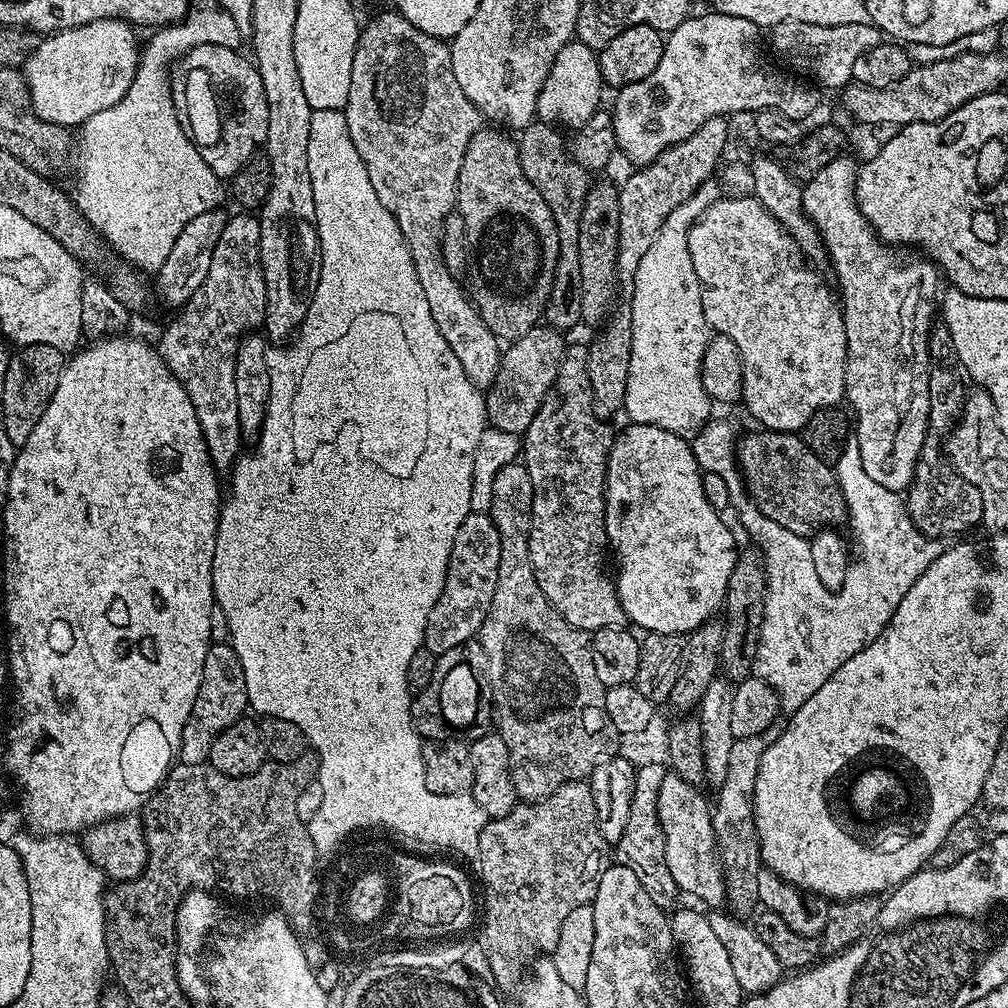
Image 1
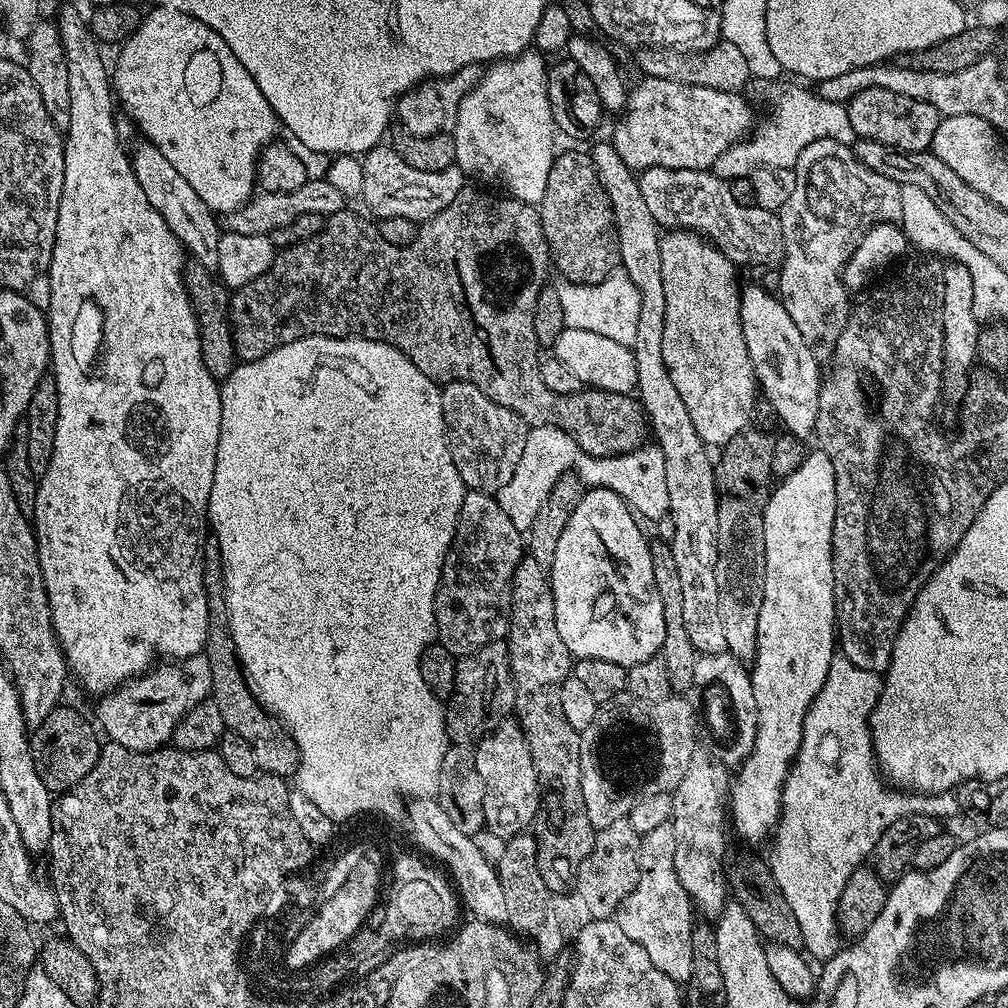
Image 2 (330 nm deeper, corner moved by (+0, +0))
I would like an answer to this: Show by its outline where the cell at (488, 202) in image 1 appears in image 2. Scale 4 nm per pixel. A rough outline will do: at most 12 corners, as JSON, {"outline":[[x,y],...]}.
{"outline":[[472,186],[390,246],[367,215],[235,289],[241,361],[394,346],[591,456],[635,395],[542,382],[539,211]]}

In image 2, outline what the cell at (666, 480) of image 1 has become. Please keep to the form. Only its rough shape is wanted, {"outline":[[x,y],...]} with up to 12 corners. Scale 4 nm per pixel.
{"outline":[[588,488],[550,567],[576,658],[622,665],[666,634],[649,537]]}

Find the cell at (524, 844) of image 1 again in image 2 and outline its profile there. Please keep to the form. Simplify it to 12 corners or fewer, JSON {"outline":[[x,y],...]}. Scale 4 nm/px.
{"outline":[[597,831],[574,896],[591,919],[615,917],[638,886],[641,832]]}

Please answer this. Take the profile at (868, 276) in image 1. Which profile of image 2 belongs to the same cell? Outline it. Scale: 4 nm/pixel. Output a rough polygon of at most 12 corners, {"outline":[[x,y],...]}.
{"outline":[[849,145],[802,150],[778,213],[778,299],[832,346],[850,292],[840,244],[899,221],[901,185]]}

